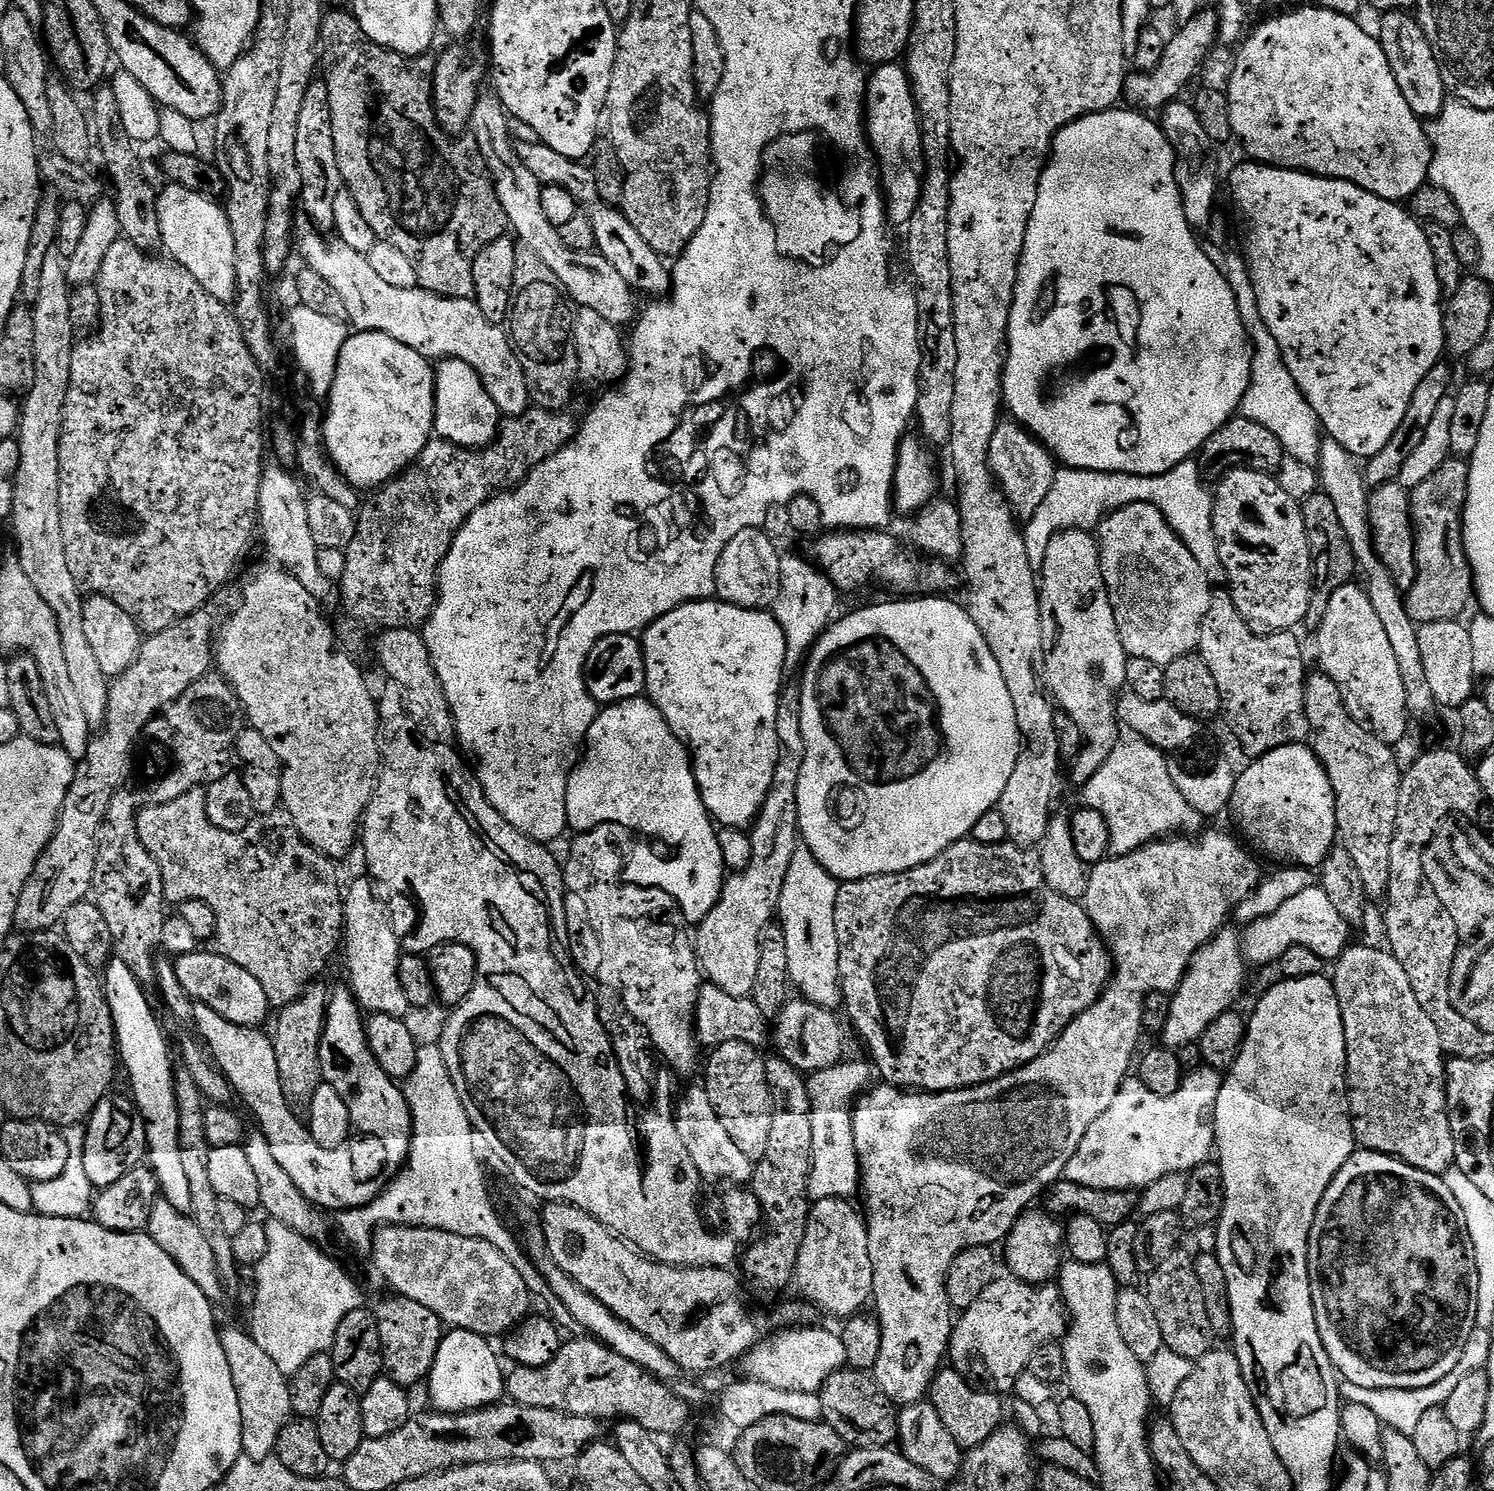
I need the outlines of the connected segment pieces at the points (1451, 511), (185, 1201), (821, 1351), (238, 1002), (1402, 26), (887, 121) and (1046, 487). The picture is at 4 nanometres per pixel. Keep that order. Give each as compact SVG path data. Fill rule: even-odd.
M1449 458L1422 482L1422 486L1411 489L1412 529L1416 535L1416 577L1406 592L1406 603L1410 618L1417 625L1435 620L1450 620L1463 617L1463 612L1474 604L1476 584L1472 581L1472 567L1464 552L1464 503L1468 497L1468 465L1464 458Z
M118 959L108 961L102 972L104 997L112 1011L112 1021L116 1031L118 1060L128 1071L128 1080L132 1083L131 1099L137 1112L144 1119L146 1138L148 1139L147 1163L150 1165L156 1181L160 1183L160 1196L174 1206L174 1210L191 1213L190 1185L182 1163L180 1135L178 1134L178 1106L176 1105L176 1072L172 1068L174 1052L168 1049L168 1042L160 1030L156 1012L148 1001L145 985L130 971L126 962Z
M792 1326L789 1332L778 1332L757 1341L754 1347L742 1357L745 1379L764 1382L778 1390L818 1390L826 1378L841 1366L847 1365L846 1346L842 1346L839 1335L824 1328ZM804 1327L804 1328L800 1328Z
M197 950L185 956L175 957L178 981L183 990L193 1001L210 1006L210 1010L222 1014L222 1018L230 1022L243 1028L260 1028L270 1011L266 990L262 990L262 985L258 978L254 978L254 974L246 974L242 966L230 962L221 956L219 951L211 951Z
M1404 10L1386 12L1379 18L1378 39L1390 62L1390 70L1394 70L1394 78L1398 78L1398 90L1402 90L1402 98L1410 102L1410 110L1414 110L1416 116L1439 116L1446 103L1446 89L1442 82L1442 70L1438 70L1438 58L1434 58L1434 50L1419 19Z
M903 63L881 64L876 73L868 76L866 97L866 135L868 143L878 161L878 172L882 177L882 191L886 197L886 211L893 225L907 225L920 201L921 173L916 173L918 158L923 157L922 125L920 110L916 107L916 96L912 92L912 81Z
M1004 418L994 430L994 438L990 438L988 460L992 464L992 471L996 474L999 487L1004 489L1004 497L1012 507L1013 513L1021 521L1027 522L1034 510L1042 506L1046 494L1054 486L1054 478L1058 471L1056 457L1019 420Z

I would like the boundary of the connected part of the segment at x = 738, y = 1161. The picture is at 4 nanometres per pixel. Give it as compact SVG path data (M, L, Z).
M703 1086L690 1089L681 1098L680 1104L678 1100L674 1108L674 1119L678 1134L682 1134L682 1142L686 1142L700 1177L705 1181L728 1180L724 1182L732 1186L744 1186L751 1181L754 1161L746 1158L734 1138L730 1138L730 1130L726 1130L722 1118L718 1118L714 1106L710 1106L710 1094Z

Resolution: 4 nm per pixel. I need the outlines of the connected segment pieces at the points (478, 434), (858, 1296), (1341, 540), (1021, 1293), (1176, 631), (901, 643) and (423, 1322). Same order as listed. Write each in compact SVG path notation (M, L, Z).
M441 359L435 365L436 422L434 432L439 439L450 440L463 448L484 448L492 443L500 430L502 413L486 390L482 378L466 362Z
M834 1196L825 1200L815 1201L809 1207L808 1221L806 1222L806 1238L800 1247L798 1262L794 1273L795 1283L800 1283L800 1292L807 1303L829 1312L832 1316L847 1318L857 1315L864 1303L872 1300L874 1286L874 1266L870 1262L870 1238L865 1217L847 1199Z
M1317 490L1302 501L1306 530L1311 537L1312 546L1312 571L1314 573L1314 587L1312 601L1308 607L1308 617L1305 618L1303 627L1311 630L1319 629L1322 618L1326 614L1326 606L1334 594L1343 584L1357 575L1356 559L1350 550L1350 542L1346 530L1342 530L1342 522L1338 522L1338 510L1334 510L1334 502L1322 490Z
M1015 1278L1007 1279L996 1279L994 1283L988 1285L986 1290L982 1290L982 1298L978 1298L978 1302L974 1302L969 1308L963 1309L961 1316L964 1317L961 1320L959 1317L955 1321L952 1330L950 1360L953 1365L960 1366L960 1363L968 1356L968 1348L973 1348L984 1359L984 1364L988 1367L993 1382L997 1384L995 1387L1001 1393L1007 1392L1008 1394L1013 1391L1019 1376L1026 1371L1034 1350L1041 1344L1059 1341L1065 1335L1066 1309L1059 1287L1037 1286L1025 1284L1024 1281Z
M1131 504L1125 508L1119 508L1104 517L1098 528L1098 543L1100 545L1100 565L1102 566L1102 575L1104 576L1104 585L1108 587L1108 597L1112 603L1114 610L1114 618L1116 625L1120 631L1122 638L1122 646L1129 656L1136 658L1146 658L1149 662L1158 662L1167 665L1174 662L1174 658L1182 658L1189 654L1195 653L1200 646L1200 631L1202 630L1202 622L1206 618L1206 614L1212 605L1212 597L1214 595L1213 585L1206 578L1206 574L1202 574L1202 566L1198 566L1194 554L1190 554L1190 550L1186 550L1186 546L1178 538L1178 534L1174 534L1174 530L1166 522L1166 518L1152 504Z
M936 594L896 599L900 600L868 604L840 621L837 619L830 623L812 645L802 668L804 681L798 684L800 734L804 747L798 774L796 823L803 847L811 850L814 858L818 858L829 874L841 882L905 872L930 862L954 842L965 839L975 823L999 805L1002 790L1006 790L1006 782L1010 782L1010 774L1014 774L1022 743L1018 718L1014 718L1014 702L1010 698L1010 690L1006 690L1002 670L998 670L998 662L994 662L994 654L990 654L990 646L986 646L986 638L982 638L982 630L978 630L967 607L952 600L940 600L944 598Z
M392 1294L389 1300L382 1301L374 1308L374 1319L382 1342L386 1375L405 1386L413 1386L412 1384L418 1383L419 1380L420 1383L427 1381L434 1366L436 1351L446 1331L438 1314L434 1314L434 1310L426 1310L422 1302Z

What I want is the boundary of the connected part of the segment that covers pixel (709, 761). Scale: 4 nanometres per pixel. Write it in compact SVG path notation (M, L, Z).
M715 598L711 600L692 600L689 604L680 604L643 629L642 643L644 645L644 661L646 662L646 682L648 683L647 699L651 700L656 709L663 714L670 730L674 730L676 737L684 741L692 757L692 769L696 775L698 790L702 794L702 800L708 815L717 825L726 828L751 829L766 802L768 791L774 782L776 763L780 757L778 706L780 705L780 693L786 684L783 678L783 662L786 660L786 637L784 637L782 626L779 625L771 611L762 608L743 608Z

